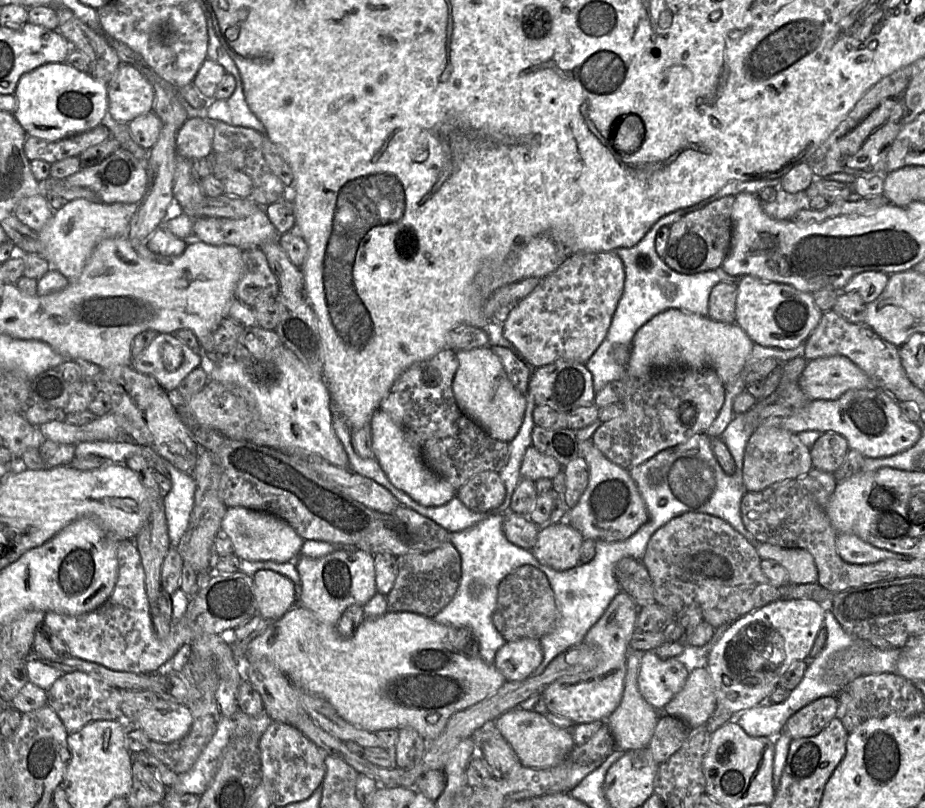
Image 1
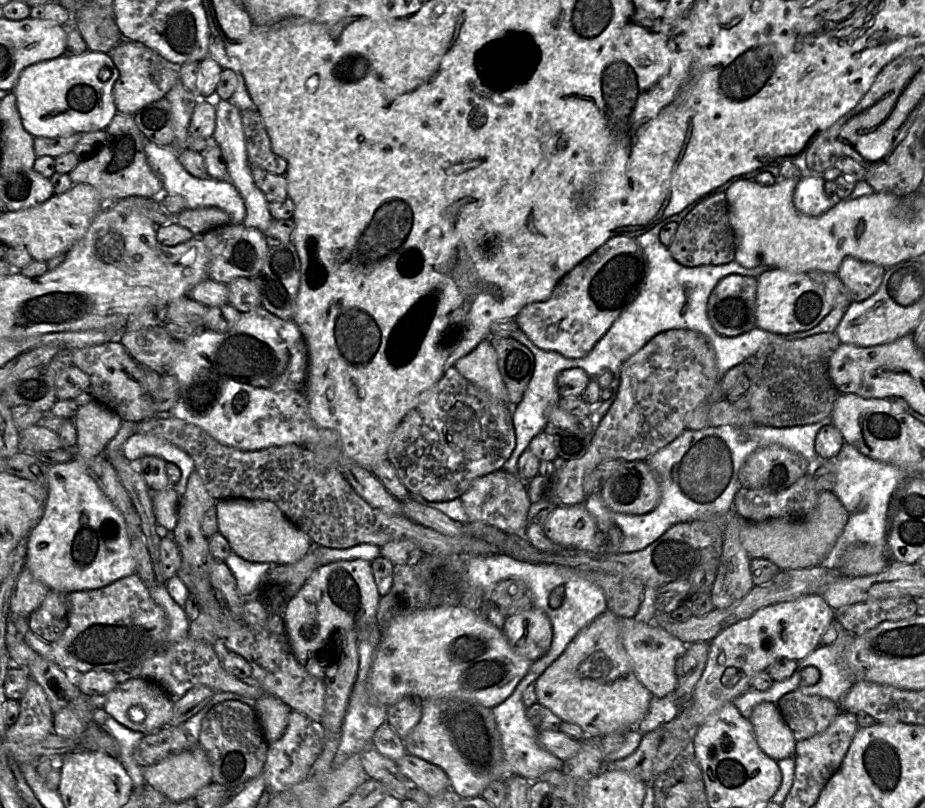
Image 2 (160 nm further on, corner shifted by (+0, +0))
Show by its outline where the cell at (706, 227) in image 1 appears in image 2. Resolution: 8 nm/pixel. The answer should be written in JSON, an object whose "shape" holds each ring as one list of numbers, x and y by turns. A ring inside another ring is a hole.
{"shape":[[725,192,700,202,678,223,672,242,667,247,673,259,685,267,727,264,734,260,735,237,728,218]]}

